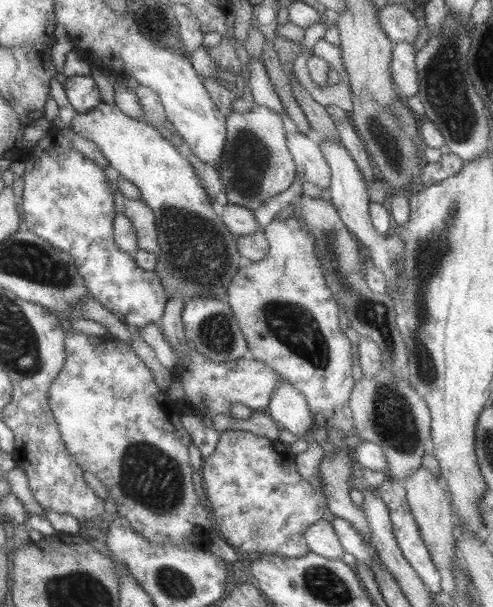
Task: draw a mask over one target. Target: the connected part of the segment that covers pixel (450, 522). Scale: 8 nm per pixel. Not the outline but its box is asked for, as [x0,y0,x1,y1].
[402,453,460,570]

